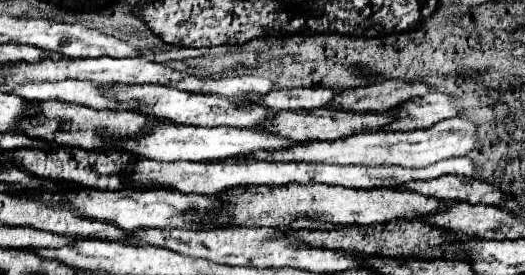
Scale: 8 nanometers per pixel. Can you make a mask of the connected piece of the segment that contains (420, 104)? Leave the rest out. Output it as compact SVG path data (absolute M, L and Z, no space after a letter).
M429 91L425 97L409 99L403 105L395 107L395 111L397 111L397 119L391 125L387 125L387 131L389 129L415 131L415 127L427 129L443 119L457 115L457 107L453 99L437 91Z

